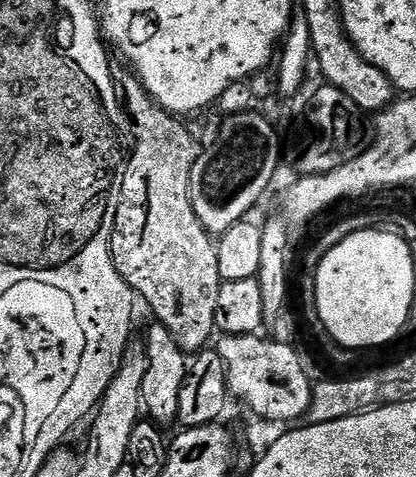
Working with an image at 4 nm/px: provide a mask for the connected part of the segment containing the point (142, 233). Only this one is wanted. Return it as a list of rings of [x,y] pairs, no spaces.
[[[125,70],[115,74],[114,88],[126,119],[130,122],[132,150],[124,173],[120,205],[116,209],[110,252],[120,277],[124,277],[127,285],[140,296],[141,302],[143,299],[150,306],[153,318],[163,323],[172,337],[176,337],[180,349],[187,353],[198,353],[209,344],[206,342],[210,338],[215,338],[216,301],[220,301],[220,289],[224,282],[220,277],[215,240],[196,217],[196,209],[192,209],[192,169],[198,160],[200,148],[193,133],[182,124],[185,122],[179,116],[165,111],[146,92],[146,86],[133,70]]]

